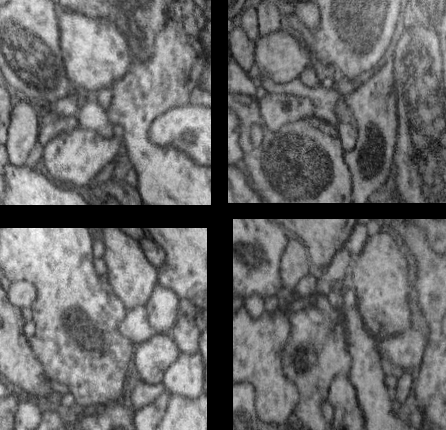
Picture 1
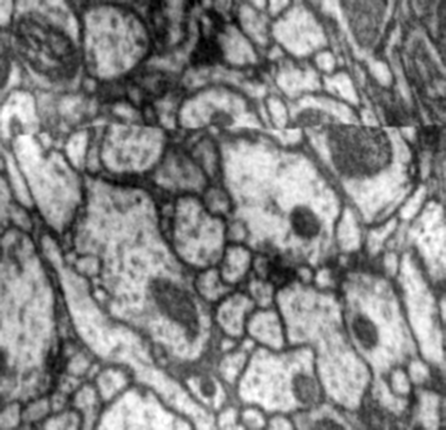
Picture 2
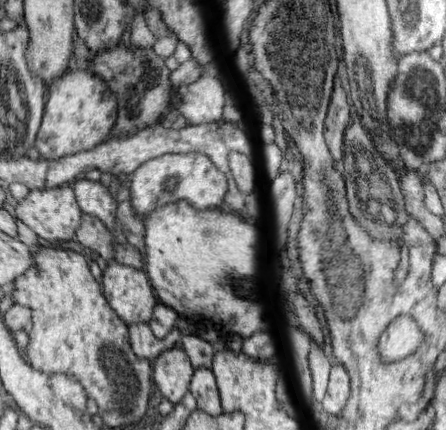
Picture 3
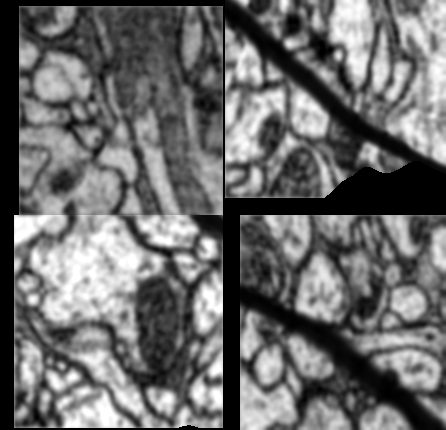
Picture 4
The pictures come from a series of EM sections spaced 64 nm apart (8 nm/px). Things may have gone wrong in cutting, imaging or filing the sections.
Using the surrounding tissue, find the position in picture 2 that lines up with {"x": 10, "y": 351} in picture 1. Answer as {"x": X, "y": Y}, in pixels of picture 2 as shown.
{"x": 93, "y": 324}

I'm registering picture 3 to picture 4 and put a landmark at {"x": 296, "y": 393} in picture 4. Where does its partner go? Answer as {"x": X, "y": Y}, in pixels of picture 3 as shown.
{"x": 41, "y": 254}

